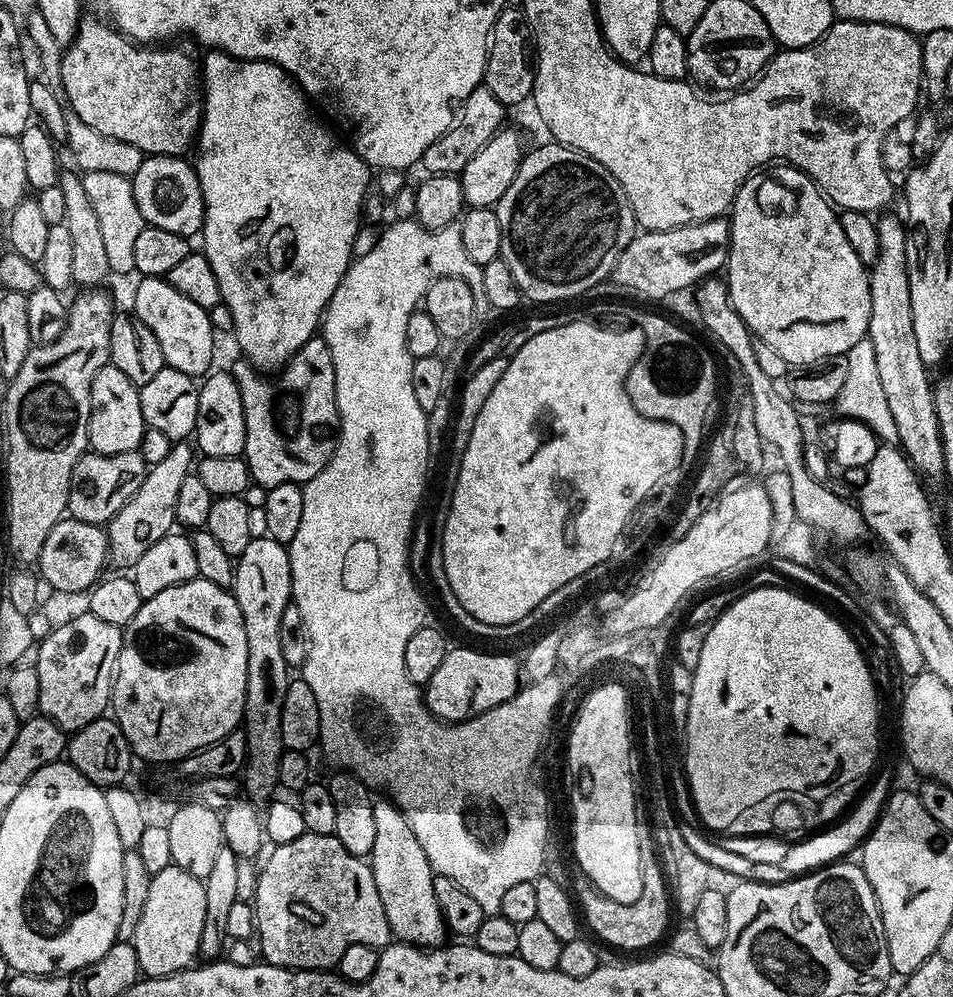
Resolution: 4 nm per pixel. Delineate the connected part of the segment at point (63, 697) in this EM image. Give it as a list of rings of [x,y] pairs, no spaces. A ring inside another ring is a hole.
[[[87,610],[65,624],[57,623],[38,644],[35,670],[40,687],[40,712],[68,734],[101,719],[110,708],[112,681],[123,641],[122,629],[110,626],[110,622],[102,622],[102,618],[94,618]]]

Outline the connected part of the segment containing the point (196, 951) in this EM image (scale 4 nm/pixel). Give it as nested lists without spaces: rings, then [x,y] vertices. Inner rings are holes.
[[[172,863],[166,870],[155,873],[150,882],[150,895],[142,918],[138,918],[138,930],[134,930],[131,944],[138,954],[138,966],[145,977],[169,976],[193,967],[200,956],[200,939],[206,922],[206,890],[204,881],[186,874]]]

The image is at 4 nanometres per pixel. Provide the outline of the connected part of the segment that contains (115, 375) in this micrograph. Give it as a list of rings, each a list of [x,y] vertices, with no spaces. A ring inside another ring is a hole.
[[[112,363],[103,364],[98,374],[94,374],[90,386],[89,449],[98,454],[135,452],[142,442],[145,427],[137,384],[130,382],[130,378],[126,378],[126,374],[122,374],[122,370],[118,370]]]

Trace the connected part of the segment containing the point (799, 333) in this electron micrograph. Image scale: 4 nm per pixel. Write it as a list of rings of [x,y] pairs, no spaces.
[[[783,162],[767,169],[768,176],[764,174],[753,174],[740,185],[736,191],[736,197],[730,205],[730,246],[728,247],[728,263],[726,265],[726,283],[728,286],[728,297],[732,300],[734,310],[742,318],[749,332],[755,339],[768,343],[771,348],[778,350],[782,358],[786,358],[789,366],[803,366],[813,364],[819,360],[825,360],[831,356],[842,356],[848,353],[853,346],[868,334],[868,323],[870,322],[870,286],[868,278],[869,269],[854,254],[846,234],[842,234],[842,226],[837,209],[833,207],[827,196],[821,192],[817,184],[810,179],[799,168],[793,168],[791,164]]]

